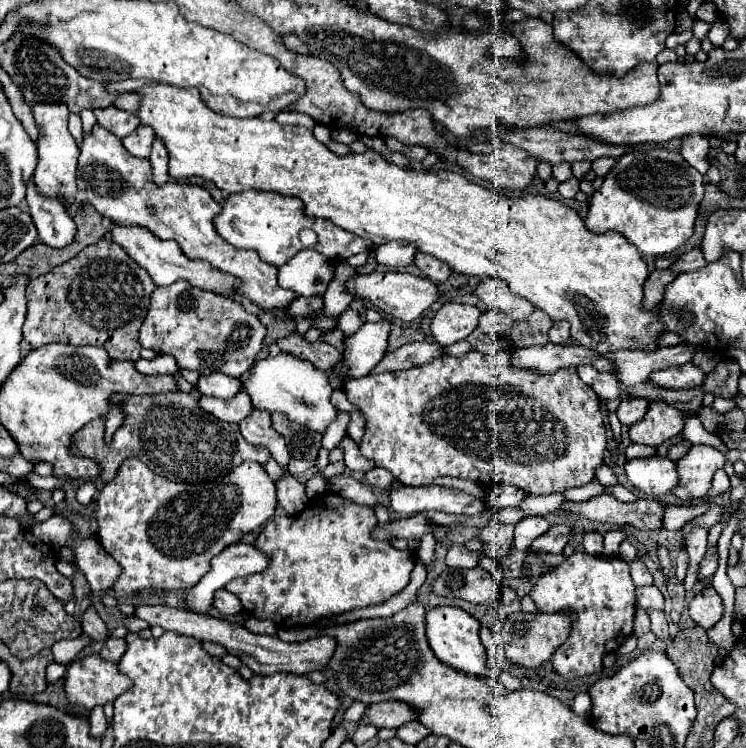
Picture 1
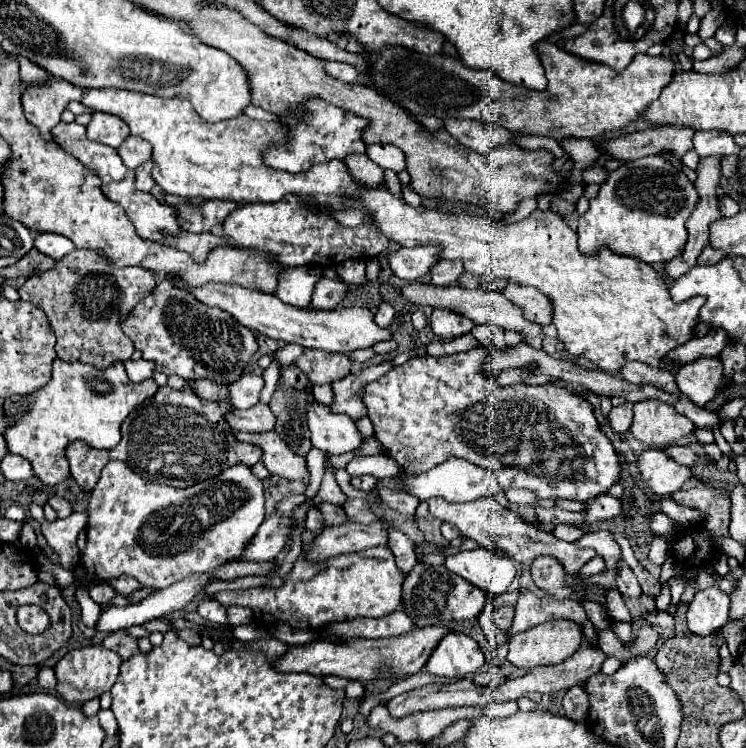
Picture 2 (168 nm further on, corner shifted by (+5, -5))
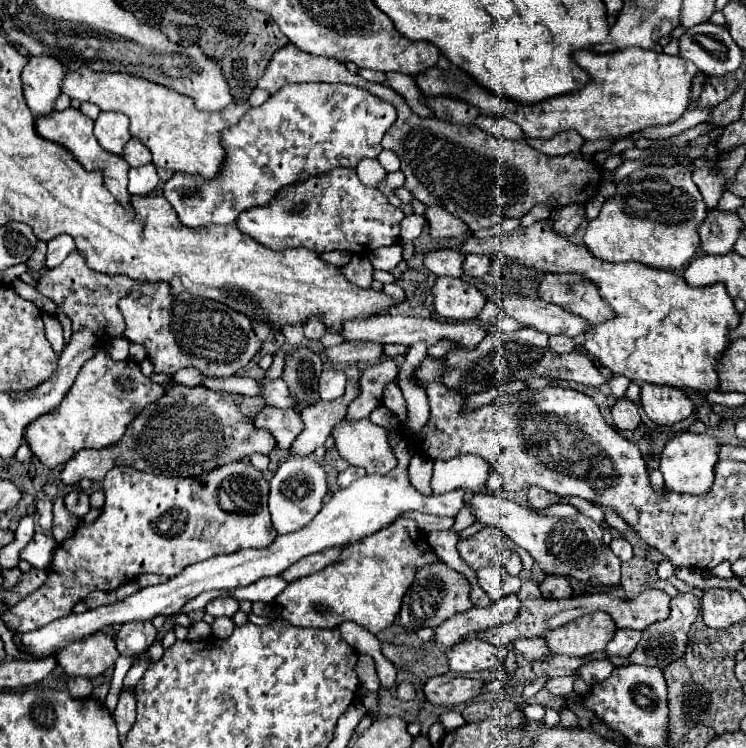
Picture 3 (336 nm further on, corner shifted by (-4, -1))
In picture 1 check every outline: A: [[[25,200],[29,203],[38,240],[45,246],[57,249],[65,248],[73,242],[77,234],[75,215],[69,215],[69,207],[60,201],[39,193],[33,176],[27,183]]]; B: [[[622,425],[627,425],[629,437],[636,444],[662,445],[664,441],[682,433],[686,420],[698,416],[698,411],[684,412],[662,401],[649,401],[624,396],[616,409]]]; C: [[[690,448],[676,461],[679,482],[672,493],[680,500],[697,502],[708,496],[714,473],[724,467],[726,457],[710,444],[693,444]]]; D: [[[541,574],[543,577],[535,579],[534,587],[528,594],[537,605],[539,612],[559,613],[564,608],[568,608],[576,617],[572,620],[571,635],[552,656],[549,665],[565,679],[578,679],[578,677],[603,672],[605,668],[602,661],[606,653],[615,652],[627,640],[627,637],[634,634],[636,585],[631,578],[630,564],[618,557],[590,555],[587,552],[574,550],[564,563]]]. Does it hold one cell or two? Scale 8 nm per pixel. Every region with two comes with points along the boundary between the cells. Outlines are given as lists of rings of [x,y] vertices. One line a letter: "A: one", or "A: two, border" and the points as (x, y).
A: one
B: two, border (650, 402), (643, 415), (630, 428)
C: one
D: one

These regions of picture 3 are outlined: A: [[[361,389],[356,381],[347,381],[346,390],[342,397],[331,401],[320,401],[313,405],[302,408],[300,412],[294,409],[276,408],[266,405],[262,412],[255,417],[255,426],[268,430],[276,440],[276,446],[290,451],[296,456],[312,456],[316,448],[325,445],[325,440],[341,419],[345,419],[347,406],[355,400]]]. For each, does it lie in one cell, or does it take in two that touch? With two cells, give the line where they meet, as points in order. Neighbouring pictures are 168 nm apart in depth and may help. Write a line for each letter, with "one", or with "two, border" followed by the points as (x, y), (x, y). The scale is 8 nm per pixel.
A: two, border (298, 412), (303, 429), (291, 442), (290, 450)

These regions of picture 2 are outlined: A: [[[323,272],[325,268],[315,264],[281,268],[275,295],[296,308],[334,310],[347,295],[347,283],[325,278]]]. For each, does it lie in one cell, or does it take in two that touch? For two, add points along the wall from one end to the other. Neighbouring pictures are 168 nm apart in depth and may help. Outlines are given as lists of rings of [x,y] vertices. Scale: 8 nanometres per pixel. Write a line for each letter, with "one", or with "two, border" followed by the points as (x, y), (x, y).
A: two, border (323, 277), (314, 286), (309, 308)

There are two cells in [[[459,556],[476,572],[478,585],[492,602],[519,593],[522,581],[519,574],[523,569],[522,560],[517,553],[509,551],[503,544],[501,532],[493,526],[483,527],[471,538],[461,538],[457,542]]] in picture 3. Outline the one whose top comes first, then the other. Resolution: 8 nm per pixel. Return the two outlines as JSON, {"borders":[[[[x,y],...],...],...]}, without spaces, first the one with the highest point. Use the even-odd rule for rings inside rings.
{"borders":[[[[493,526],[483,527],[471,538],[461,538],[457,542],[459,556],[478,573],[487,566],[499,565],[511,576],[518,577],[523,569],[517,553],[509,551],[503,544],[501,532]]],[[[492,565],[478,570],[477,582],[492,602],[519,593],[522,581],[519,577],[511,576],[499,565]]]]}

